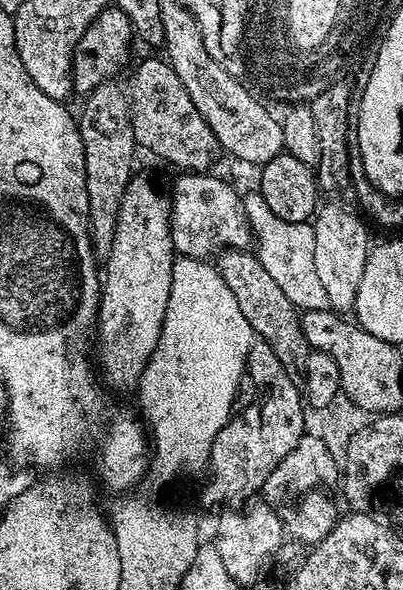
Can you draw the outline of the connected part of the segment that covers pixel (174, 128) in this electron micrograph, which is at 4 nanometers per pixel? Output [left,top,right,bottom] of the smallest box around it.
[125,57,221,173]

